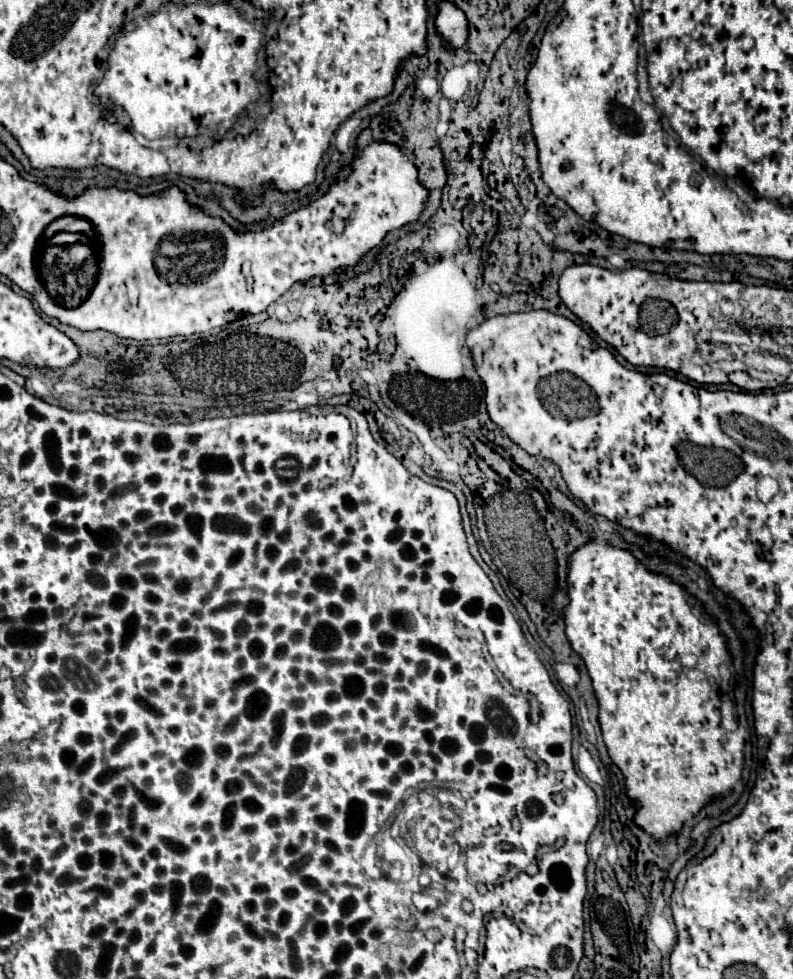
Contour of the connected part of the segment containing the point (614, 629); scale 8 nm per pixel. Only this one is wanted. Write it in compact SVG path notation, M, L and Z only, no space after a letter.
M593 539L591 543L583 545L581 549L577 549L571 559L569 559L569 607L565 609L565 633L567 639L571 641L571 647L581 655L581 659L587 665L589 677L593 679L593 689L595 695L599 699L599 723L601 723L601 731L603 731L603 741L609 749L609 757L613 759L613 763L623 771L625 775L625 785L627 785L627 795L639 805L637 813L635 813L635 823L639 827L643 827L647 833L655 835L655 839L659 841L667 841L667 837L675 831L681 829L681 825L695 813L699 813L699 809L717 795L725 795L727 791L735 789L741 783L741 769L743 769L743 743L745 737L743 733L731 733L725 731L721 727L721 715L719 715L719 699L717 699L717 689L713 689L709 685L709 677L713 677L715 681L719 681L719 665L729 659L729 653L725 649L725 639L719 633L719 629L711 623L703 623L699 617L693 615L689 599L685 597L683 589L669 581L663 575L653 575L649 573L643 565L637 563L637 559L623 549L617 549L613 545L609 545L607 541L597 541Z

